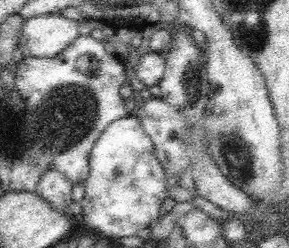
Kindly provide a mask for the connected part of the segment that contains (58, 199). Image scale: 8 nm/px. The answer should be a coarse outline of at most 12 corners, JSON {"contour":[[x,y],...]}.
{"contour":[[45,170],[35,192],[63,214],[73,204],[74,184]]}

